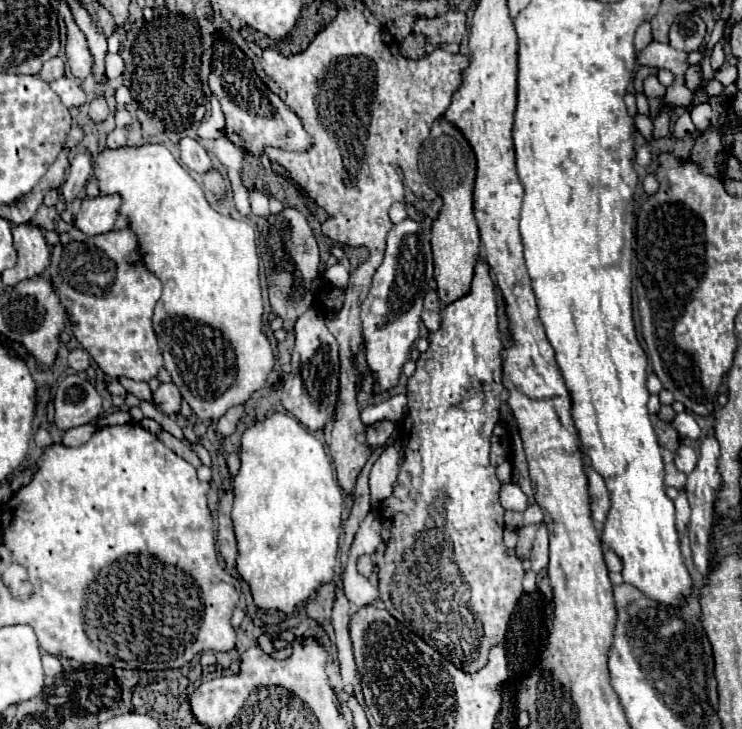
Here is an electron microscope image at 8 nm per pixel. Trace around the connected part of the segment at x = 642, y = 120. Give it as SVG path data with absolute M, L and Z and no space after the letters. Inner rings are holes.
M636 114L636 128L638 128L638 132L646 138L646 140L650 140L650 132L652 132L652 120L646 116L646 114Z

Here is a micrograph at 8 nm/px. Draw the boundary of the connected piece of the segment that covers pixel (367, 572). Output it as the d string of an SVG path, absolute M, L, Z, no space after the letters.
M364 554L364 556L358 558L358 572L360 572L362 576L370 578L372 572L374 572L374 568L376 568L376 564L374 564L374 556L372 556L372 554Z

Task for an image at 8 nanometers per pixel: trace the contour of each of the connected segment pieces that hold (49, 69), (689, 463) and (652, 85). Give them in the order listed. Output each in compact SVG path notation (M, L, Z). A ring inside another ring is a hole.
M58 56L48 60L40 70L40 78L44 78L46 82L54 82L54 80L58 80L62 76L64 76L64 60L58 58Z
M682 444L682 446L676 450L676 454L674 454L674 464L676 464L676 468L678 468L680 472L684 472L684 474L690 474L690 472L694 470L696 462L698 462L696 452L694 452L690 446L686 446L686 444Z
M648 76L648 78L644 80L644 94L646 94L648 98L662 98L662 96L666 94L666 88L658 82L656 76Z

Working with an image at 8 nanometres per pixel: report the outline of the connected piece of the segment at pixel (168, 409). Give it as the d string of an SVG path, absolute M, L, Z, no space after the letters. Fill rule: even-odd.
M162 382L160 388L154 392L154 406L164 414L176 414L180 410L180 390L174 382Z

